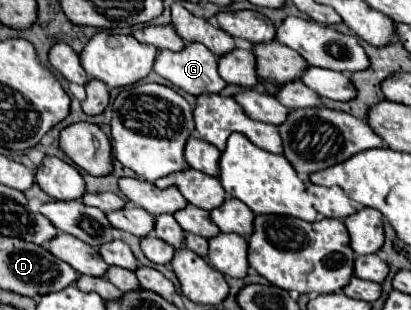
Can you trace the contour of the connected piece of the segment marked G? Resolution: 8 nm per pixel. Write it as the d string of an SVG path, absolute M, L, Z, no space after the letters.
M186 42L180 52L160 50L154 62L156 74L194 96L202 92L220 92L226 86L216 68L216 56L206 46L194 42Z

